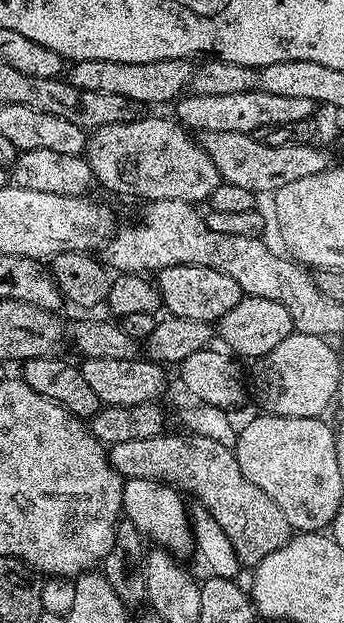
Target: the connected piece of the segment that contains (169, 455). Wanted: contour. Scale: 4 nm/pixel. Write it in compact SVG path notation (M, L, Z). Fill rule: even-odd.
M164 433L147 440L120 442L108 448L109 463L125 479L155 479L176 487L186 496L194 495L193 499L204 506L227 533L239 563L249 569L256 567L267 553L275 553L275 549L291 537L283 509L279 509L259 485L251 485L247 477L243 477L234 448L211 437L182 434Z

